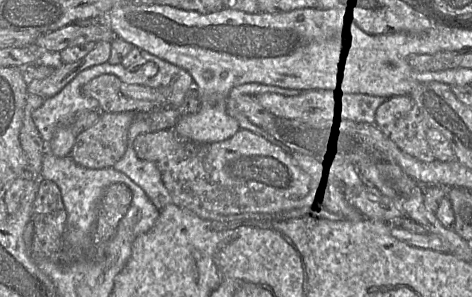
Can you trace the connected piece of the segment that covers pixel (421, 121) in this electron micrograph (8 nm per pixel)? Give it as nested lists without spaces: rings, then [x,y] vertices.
[[[409,95],[389,99],[378,107],[375,124],[410,156],[423,162],[435,160],[427,142],[429,125],[415,102]]]

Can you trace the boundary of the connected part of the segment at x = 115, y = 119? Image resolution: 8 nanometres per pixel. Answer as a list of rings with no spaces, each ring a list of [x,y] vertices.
[[[135,112],[102,113],[96,123],[77,136],[70,156],[78,165],[84,168],[113,167],[126,152],[128,131],[135,116]]]

